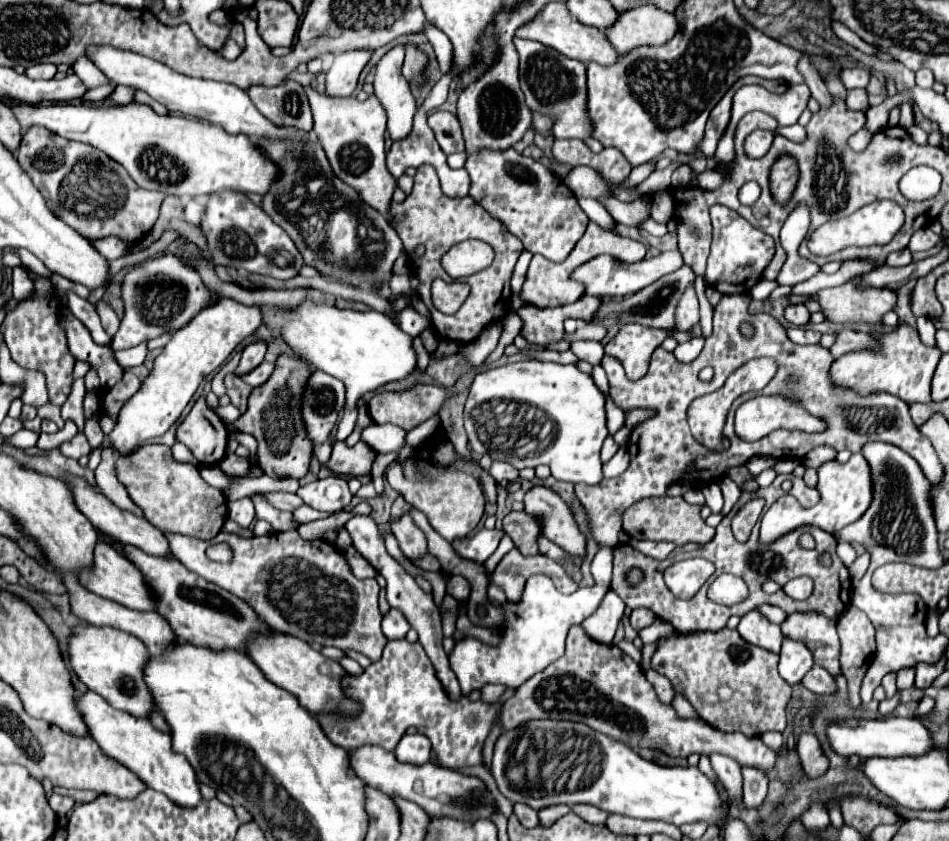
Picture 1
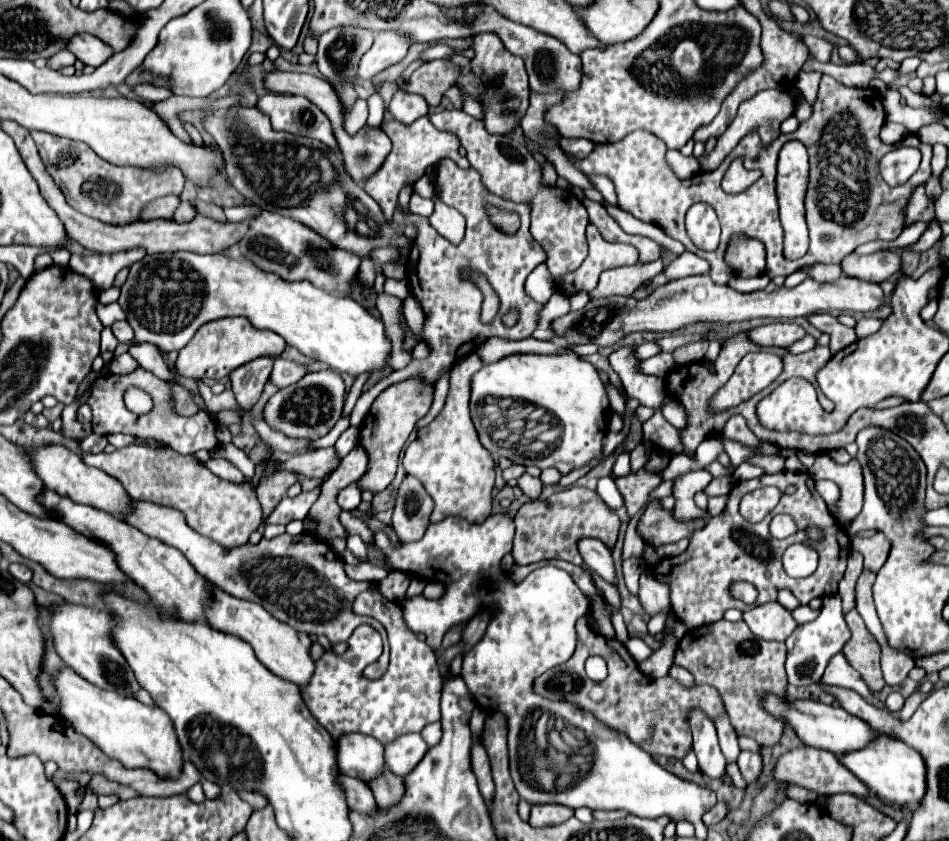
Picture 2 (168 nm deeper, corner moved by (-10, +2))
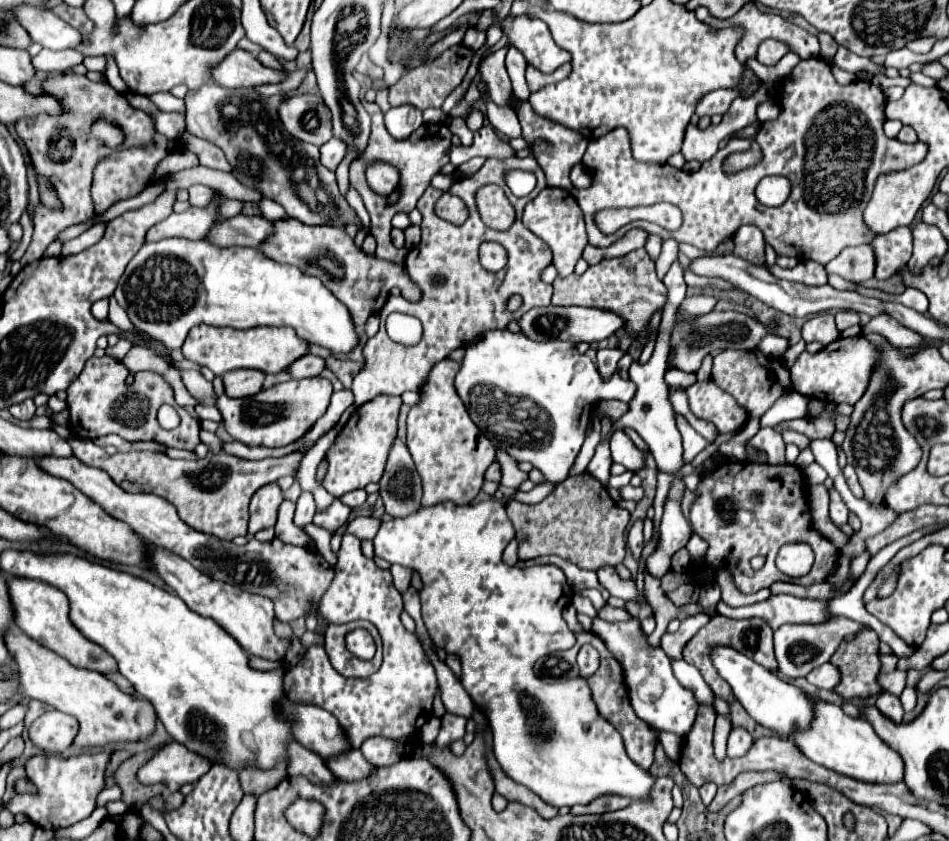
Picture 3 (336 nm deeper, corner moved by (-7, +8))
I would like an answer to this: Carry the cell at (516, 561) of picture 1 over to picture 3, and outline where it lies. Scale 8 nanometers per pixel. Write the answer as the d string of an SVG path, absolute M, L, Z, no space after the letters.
M554 555L538 557L531 561L519 560L516 566L519 568L525 568L532 563L536 565L554 564L559 566L565 571L564 574L566 575L568 583L571 584L570 586L573 591L578 591L578 588L596 588L596 590L600 590L600 594L602 594L604 600L610 598L608 590L604 590L604 586L598 582L596 572L592 572L592 570L582 570L582 568L578 568L576 564L572 564L559 556Z

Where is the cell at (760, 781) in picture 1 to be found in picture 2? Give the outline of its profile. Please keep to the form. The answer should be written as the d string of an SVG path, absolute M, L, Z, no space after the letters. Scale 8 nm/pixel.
M743 750L739 760L737 760L737 764L739 764L739 770L741 770L743 780L747 782L747 786L755 784L759 780L759 776L763 772L763 758L761 758L761 754Z

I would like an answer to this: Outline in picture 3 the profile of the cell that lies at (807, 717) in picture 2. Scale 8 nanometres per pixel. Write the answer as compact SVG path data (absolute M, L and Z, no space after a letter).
M712 646L710 660L712 660L712 666L718 670L718 674L730 684L734 698L744 706L744 710L758 724L786 736L792 730L806 726L806 720L812 716L812 706L808 706L808 698L802 688L780 680L774 672L756 664L752 658L746 658L732 646Z

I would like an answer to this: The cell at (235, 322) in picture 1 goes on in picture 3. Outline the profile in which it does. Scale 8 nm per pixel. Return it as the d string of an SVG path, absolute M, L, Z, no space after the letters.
M196 326L192 328L192 334L188 334L188 342L184 342L182 352L184 352L184 358L210 368L214 376L222 376L238 368L260 370L264 374L278 374L278 372L284 372L294 360L308 354L308 342L298 338L296 332L288 326L280 326L280 328L256 326L248 330Z

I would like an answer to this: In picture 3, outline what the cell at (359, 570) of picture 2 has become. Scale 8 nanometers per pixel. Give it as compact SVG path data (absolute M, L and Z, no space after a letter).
M313 523L307 524L304 527L304 531L316 540L316 548L318 548L318 552L322 554L322 558L324 558L330 566L334 566L334 564L336 564L336 554L334 554L332 548L330 548L330 534Z

